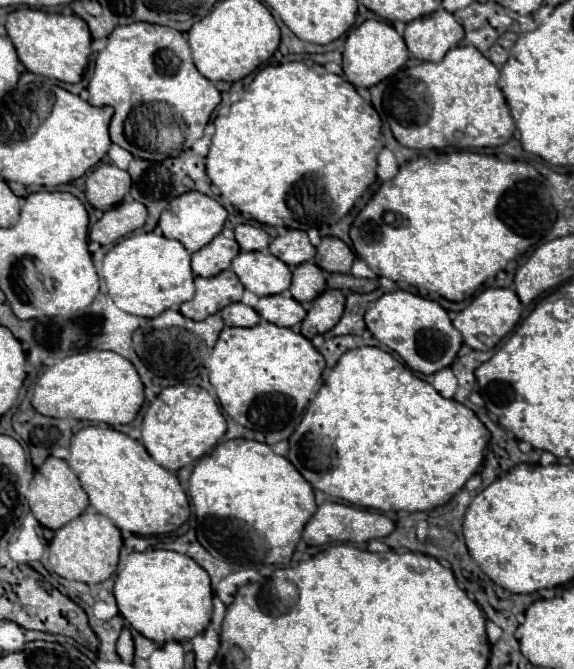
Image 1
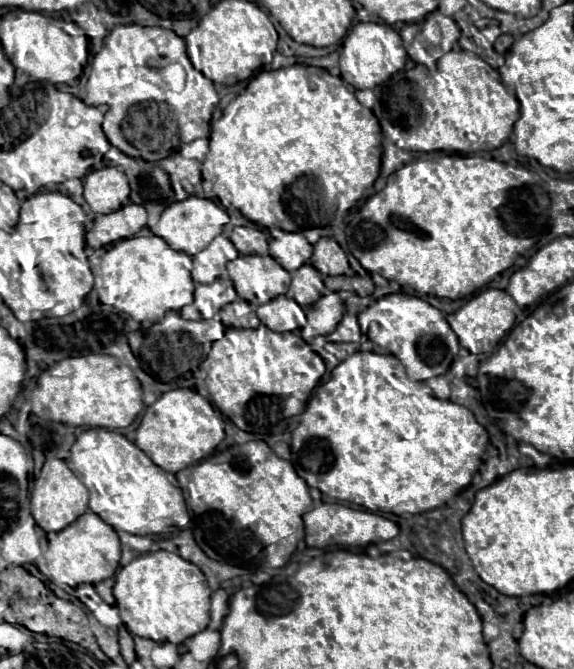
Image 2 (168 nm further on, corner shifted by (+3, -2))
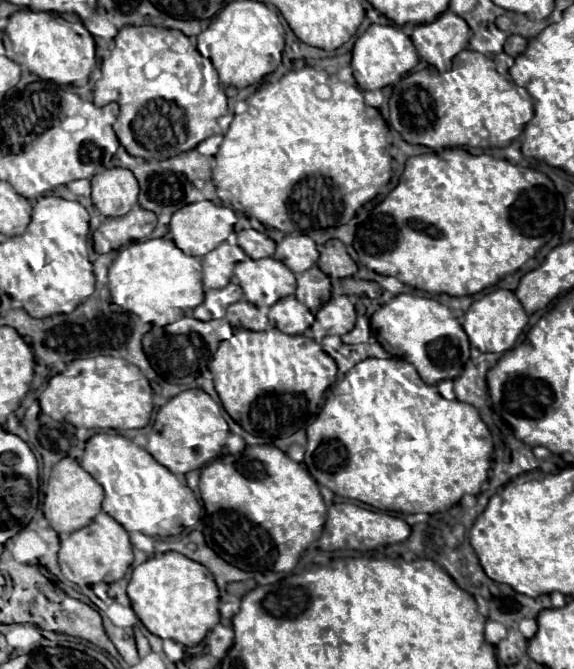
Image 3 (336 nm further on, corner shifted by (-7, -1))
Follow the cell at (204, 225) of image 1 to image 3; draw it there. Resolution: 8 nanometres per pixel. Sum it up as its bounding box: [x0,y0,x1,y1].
[170,201,236,257]

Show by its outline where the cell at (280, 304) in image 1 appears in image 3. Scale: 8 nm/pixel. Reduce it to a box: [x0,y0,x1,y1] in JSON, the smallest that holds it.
[268,295,314,335]

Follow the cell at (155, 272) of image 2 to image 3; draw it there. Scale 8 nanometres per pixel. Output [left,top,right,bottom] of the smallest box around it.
[108,237,204,327]

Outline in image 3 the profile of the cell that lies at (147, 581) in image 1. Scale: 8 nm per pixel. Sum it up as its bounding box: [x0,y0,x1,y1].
[128,551,220,647]

